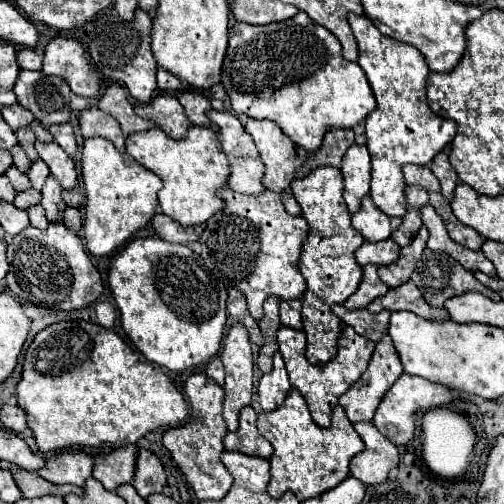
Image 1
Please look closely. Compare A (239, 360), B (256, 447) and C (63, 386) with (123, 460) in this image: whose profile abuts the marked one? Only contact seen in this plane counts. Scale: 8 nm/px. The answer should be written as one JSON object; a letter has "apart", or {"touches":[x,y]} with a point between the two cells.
{"A":"apart","B":"apart","C":{"touches":[121,446]}}

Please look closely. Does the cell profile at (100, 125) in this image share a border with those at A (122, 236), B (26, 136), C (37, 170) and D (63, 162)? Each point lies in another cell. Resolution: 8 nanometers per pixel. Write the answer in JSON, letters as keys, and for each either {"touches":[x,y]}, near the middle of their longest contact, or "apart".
{"A":{"touches":[108,140]},"B":"apart","C":"apart","D":"apart"}

